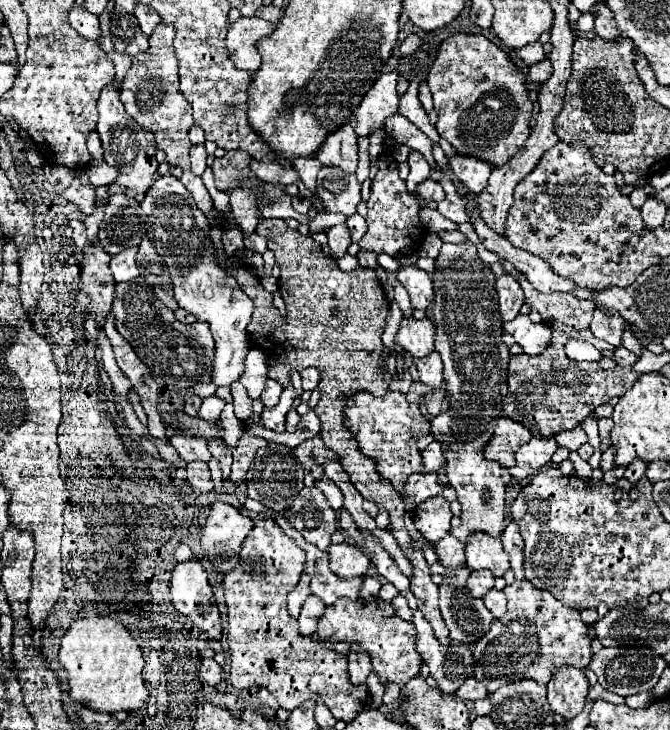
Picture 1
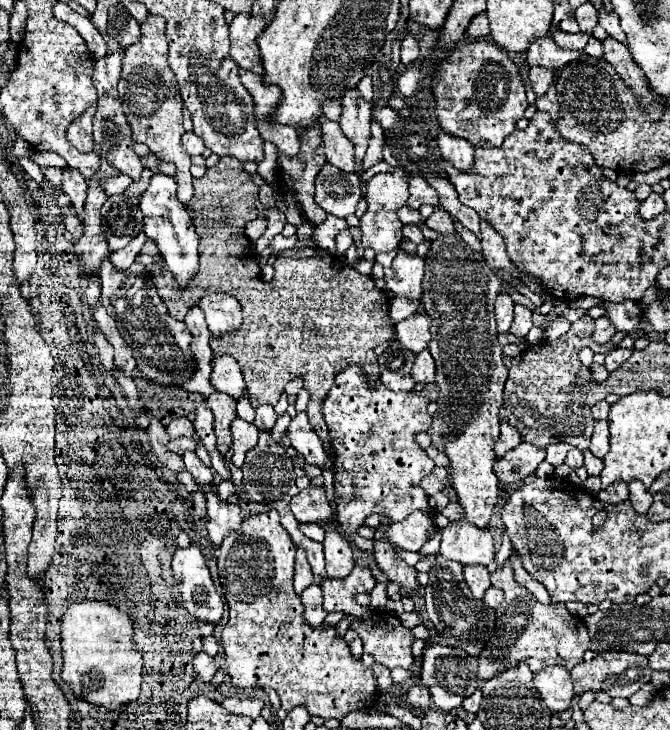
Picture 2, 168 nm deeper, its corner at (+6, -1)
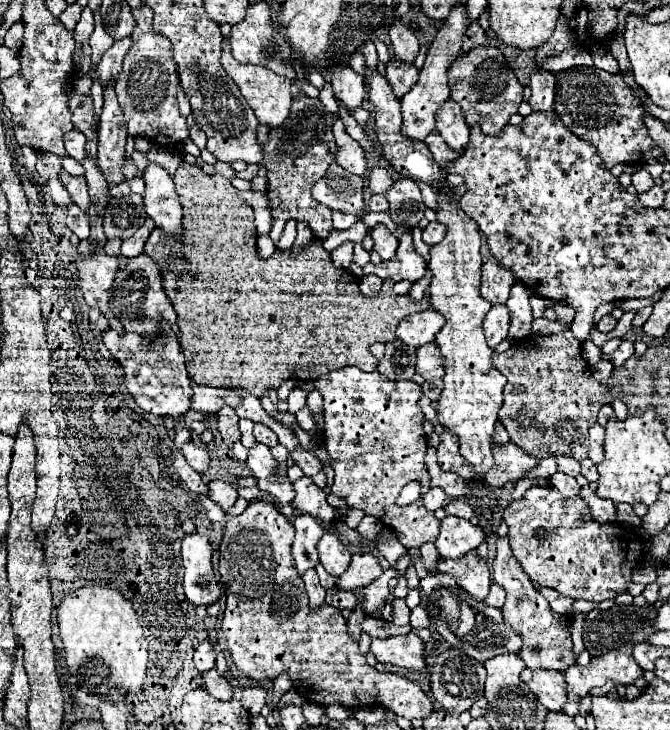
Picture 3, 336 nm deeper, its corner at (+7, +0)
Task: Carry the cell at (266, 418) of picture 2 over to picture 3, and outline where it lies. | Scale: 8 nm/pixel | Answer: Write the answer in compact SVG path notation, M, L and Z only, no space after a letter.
M257 423L253 433L255 433L255 439L257 439L257 443L263 443L263 445L267 445L267 447L275 447L275 445L277 445L275 433L273 433L269 427L263 427L261 423Z

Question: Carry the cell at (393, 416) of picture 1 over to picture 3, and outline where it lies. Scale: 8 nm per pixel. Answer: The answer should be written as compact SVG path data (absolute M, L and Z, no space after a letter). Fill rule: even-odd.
M357 367L331 371L319 377L315 387L323 395L325 449L335 469L331 491L341 495L349 507L361 509L393 529L405 549L435 541L439 535L439 521L423 507L423 495L430 489L431 478L423 463L427 437L423 431L425 417L417 405L417 399L423 395L421 387L403 379L385 379L379 371L365 373ZM411 481L420 483L421 496L411 505L399 507L395 499L401 487Z

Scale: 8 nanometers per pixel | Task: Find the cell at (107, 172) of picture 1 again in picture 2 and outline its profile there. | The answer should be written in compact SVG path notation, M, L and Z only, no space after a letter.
M118 174L118 176L110 176L102 182L104 186L104 192L110 196L110 194L122 194L130 184L132 184L132 178L126 176L126 174Z

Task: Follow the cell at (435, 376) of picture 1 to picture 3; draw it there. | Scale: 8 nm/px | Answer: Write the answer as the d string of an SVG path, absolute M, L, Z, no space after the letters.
M427 343L417 349L417 365L415 371L425 379L441 379L445 375L445 359L437 347L437 343Z

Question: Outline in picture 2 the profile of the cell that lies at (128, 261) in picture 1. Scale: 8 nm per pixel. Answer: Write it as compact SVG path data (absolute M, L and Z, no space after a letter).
M138 234L138 238L132 240L132 244L128 244L126 248L118 250L118 252L112 252L110 254L110 262L116 270L128 270L132 264L134 264L134 258L136 254L140 252L140 246L146 242L146 234Z

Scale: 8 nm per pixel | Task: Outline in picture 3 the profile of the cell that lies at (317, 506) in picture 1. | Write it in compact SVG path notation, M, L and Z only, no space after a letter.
M303 477L299 481L293 483L295 489L295 499L293 499L293 507L301 513L309 513L319 521L331 523L335 519L335 509L327 503L327 495L323 489L315 487L311 479Z

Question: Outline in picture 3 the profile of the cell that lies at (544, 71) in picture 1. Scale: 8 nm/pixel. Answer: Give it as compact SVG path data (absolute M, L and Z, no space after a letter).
M539 69L531 75L531 97L529 105L533 111L553 111L553 97L555 97L555 75L551 71Z

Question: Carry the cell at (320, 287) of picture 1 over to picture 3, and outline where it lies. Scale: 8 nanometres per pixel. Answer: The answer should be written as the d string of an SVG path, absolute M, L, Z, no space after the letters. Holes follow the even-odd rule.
M219 161L215 165L215 175L205 175L197 165L181 163L173 175L173 183L183 207L183 231L177 239L177 235L155 229L145 243L145 253L161 267L163 287L177 313L179 343L187 359L191 381L223 389L239 387L259 397L267 387L279 389L285 379L315 381L345 365L375 371L377 359L371 355L369 347L375 341L387 343L395 339L399 321L411 313L431 309L431 301L427 297L413 301L409 295L397 295L389 279L385 279L379 295L365 297L359 291L355 275L335 269L329 255L327 265L321 261L323 249L319 245L307 245L297 255L277 249L271 257L261 259L253 209L237 195L237 189L231 185L233 177L235 169L229 163ZM227 227L235 227L235 239L229 239Z

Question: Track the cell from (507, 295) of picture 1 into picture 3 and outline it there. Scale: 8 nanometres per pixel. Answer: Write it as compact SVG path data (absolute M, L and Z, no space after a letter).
M505 305L491 307L491 311L487 313L487 317L483 321L483 333L487 337L487 345L491 349L495 349L507 337L507 329L509 329L509 311L507 311L507 307Z

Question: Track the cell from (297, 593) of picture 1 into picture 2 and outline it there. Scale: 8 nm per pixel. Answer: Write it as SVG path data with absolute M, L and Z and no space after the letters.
M302 550L296 552L296 572L294 572L294 592L296 596L302 596L302 592L314 582L314 574L310 570L310 564Z

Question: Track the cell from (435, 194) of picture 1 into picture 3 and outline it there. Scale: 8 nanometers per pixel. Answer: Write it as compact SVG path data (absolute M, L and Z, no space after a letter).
M399 179L391 185L391 189L385 193L385 199L389 201L389 217L399 225L413 229L425 211L425 203L421 199L421 191L413 179Z

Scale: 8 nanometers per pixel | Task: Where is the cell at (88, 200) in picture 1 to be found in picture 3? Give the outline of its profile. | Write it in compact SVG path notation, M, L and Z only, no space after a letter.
M61 169L59 179L61 179L63 185L67 187L67 191L69 191L73 203L79 205L79 209L87 211L87 209L89 209L89 195L87 195L87 183L85 183L85 177L73 177L73 175L69 175L67 171Z

